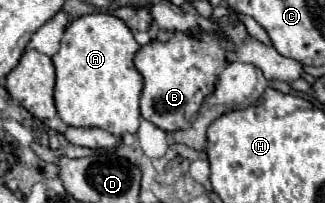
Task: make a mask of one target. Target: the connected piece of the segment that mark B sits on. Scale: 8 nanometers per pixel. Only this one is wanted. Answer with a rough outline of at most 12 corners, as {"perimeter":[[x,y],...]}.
{"perimeter":[[216,33],[136,53],[142,117],[186,127],[228,65]]}

